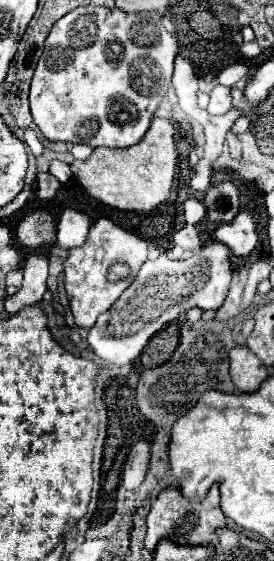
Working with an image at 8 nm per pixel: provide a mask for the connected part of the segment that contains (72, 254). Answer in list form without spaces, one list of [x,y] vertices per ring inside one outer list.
[[[98,218],[96,222],[92,222],[86,242],[78,248],[70,248],[64,260],[64,288],[76,326],[92,328],[96,318],[118,300],[126,286],[134,282],[146,258],[148,258],[146,240],[116,226],[108,218]]]

